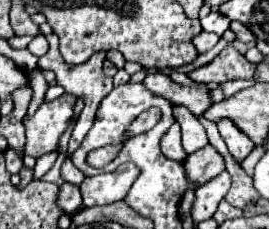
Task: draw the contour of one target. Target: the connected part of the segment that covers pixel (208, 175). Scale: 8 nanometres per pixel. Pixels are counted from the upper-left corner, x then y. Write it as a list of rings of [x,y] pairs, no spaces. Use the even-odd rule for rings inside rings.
[[[203,147],[203,151],[195,151],[187,157],[185,161],[185,171],[187,171],[187,179],[191,179],[191,183],[195,187],[205,185],[207,181],[211,181],[213,177],[217,177],[221,171],[225,169],[223,165],[223,157],[211,147]]]

